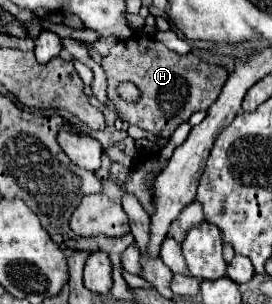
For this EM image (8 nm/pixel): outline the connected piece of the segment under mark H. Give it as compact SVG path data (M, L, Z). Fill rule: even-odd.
M139 36L121 40L115 48L111 48L111 54L103 58L103 70L109 80L109 98L117 104L123 122L127 120L127 124L135 124L165 138L171 136L179 124L187 122L193 112L207 110L217 100L227 80L227 72L223 68L205 68L195 54L181 56L153 38ZM123 82L131 82L139 88L141 98L135 104L119 96L117 88Z

